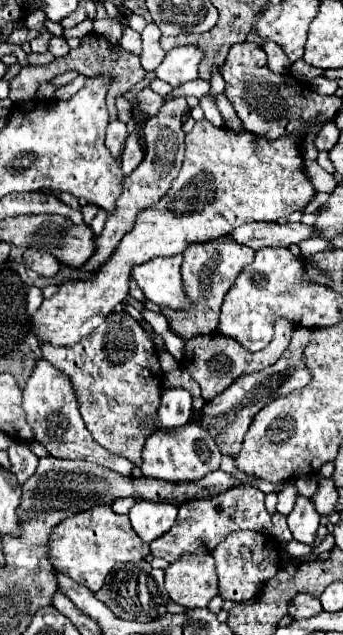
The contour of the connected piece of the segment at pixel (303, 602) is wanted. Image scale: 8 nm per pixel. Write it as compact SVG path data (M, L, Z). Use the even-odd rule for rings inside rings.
M297 594L297 598L293 598L289 606L289 616L293 618L311 618L321 612L323 612L321 602L309 594Z

